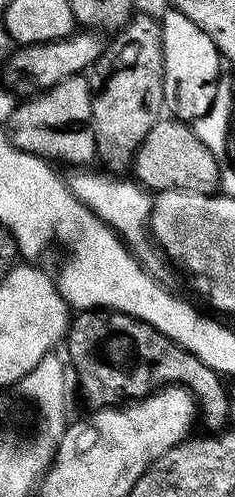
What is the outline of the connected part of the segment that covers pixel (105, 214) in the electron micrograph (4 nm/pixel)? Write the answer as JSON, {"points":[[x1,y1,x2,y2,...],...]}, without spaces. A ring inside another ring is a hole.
{"points":[[83,168,72,174,75,175,69,178,69,185,75,199,107,223,131,247,135,257,148,270,158,271,160,255,149,237,152,195,138,181,126,182,126,177,123,176,108,176,106,173,103,173,104,175,94,174,91,168]]}

